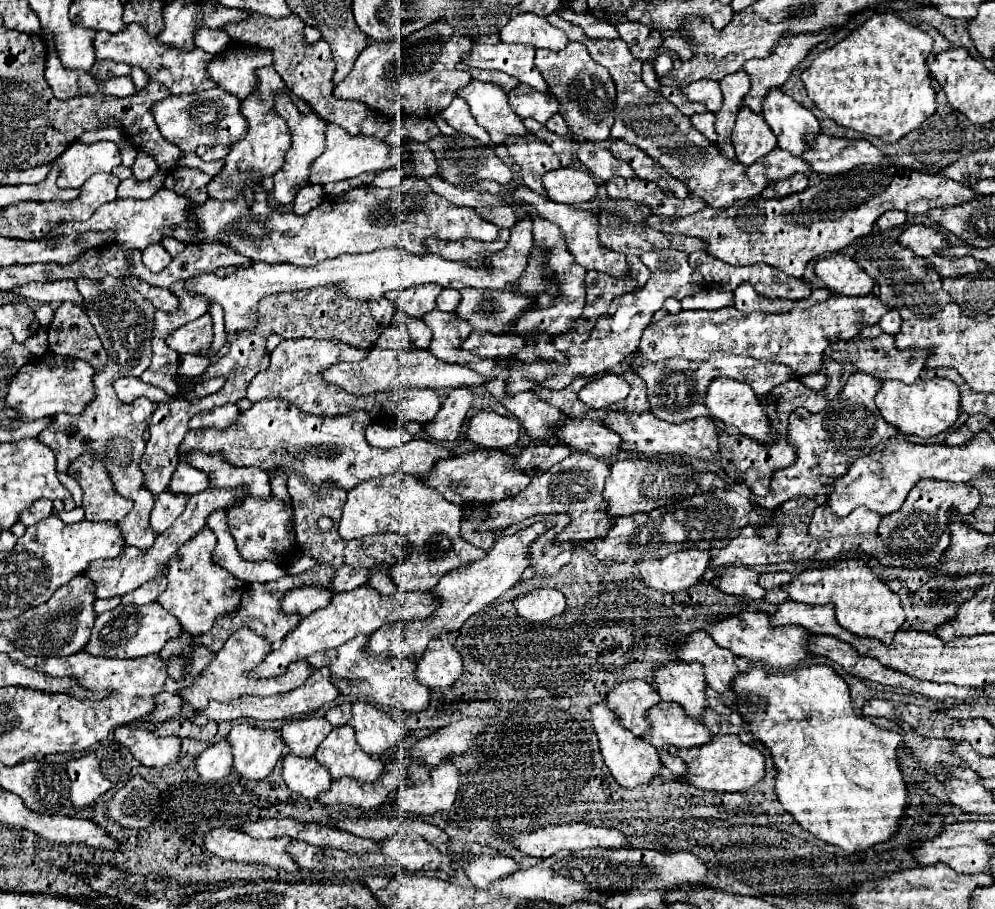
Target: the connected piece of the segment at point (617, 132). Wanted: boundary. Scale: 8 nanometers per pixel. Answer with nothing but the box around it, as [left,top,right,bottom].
[547,13,811,209]

